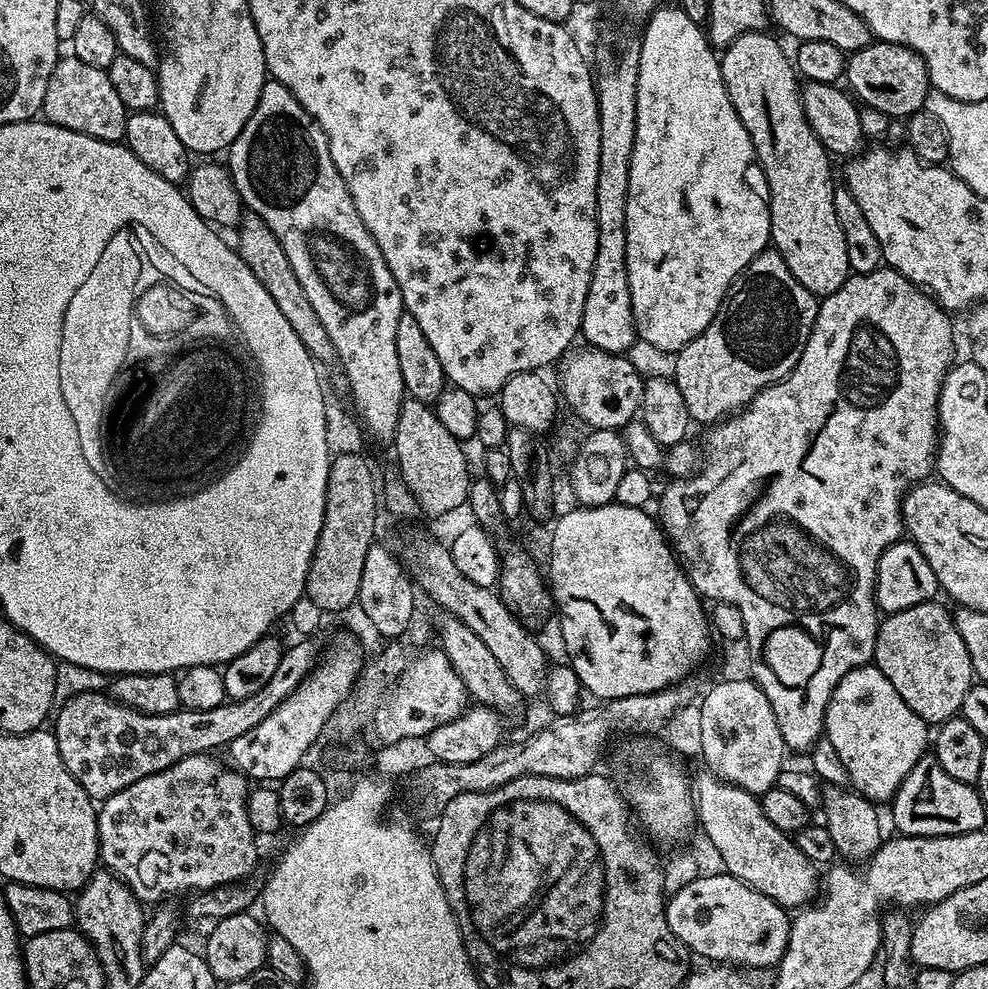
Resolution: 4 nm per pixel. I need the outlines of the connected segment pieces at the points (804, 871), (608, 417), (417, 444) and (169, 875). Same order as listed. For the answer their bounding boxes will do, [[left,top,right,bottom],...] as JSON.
[[692,770,822,910],[559,346,645,430],[392,397,472,518],[96,752,258,902]]

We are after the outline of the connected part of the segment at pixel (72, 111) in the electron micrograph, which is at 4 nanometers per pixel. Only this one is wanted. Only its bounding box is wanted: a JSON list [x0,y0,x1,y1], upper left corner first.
[42,54,128,143]

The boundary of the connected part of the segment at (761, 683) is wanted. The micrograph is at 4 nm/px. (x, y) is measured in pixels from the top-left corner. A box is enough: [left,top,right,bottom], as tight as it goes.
[659,266,954,753]

